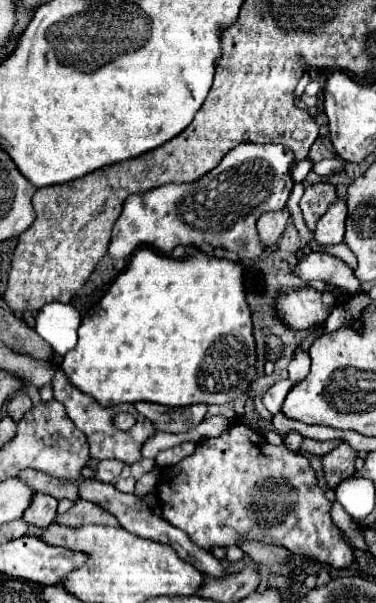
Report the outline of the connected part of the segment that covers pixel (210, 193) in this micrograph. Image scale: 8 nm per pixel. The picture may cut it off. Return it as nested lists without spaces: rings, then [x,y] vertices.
[[[241,143],[233,147],[215,169],[193,183],[167,183],[145,193],[133,193],[125,199],[123,211],[113,227],[109,255],[113,259],[129,259],[141,245],[151,245],[151,249],[169,255],[177,245],[197,245],[205,255],[211,257],[223,257],[229,261],[257,259],[263,251],[263,245],[257,237],[255,221],[261,213],[281,211],[287,205],[287,199],[293,191],[291,165],[293,153],[283,145]]]

